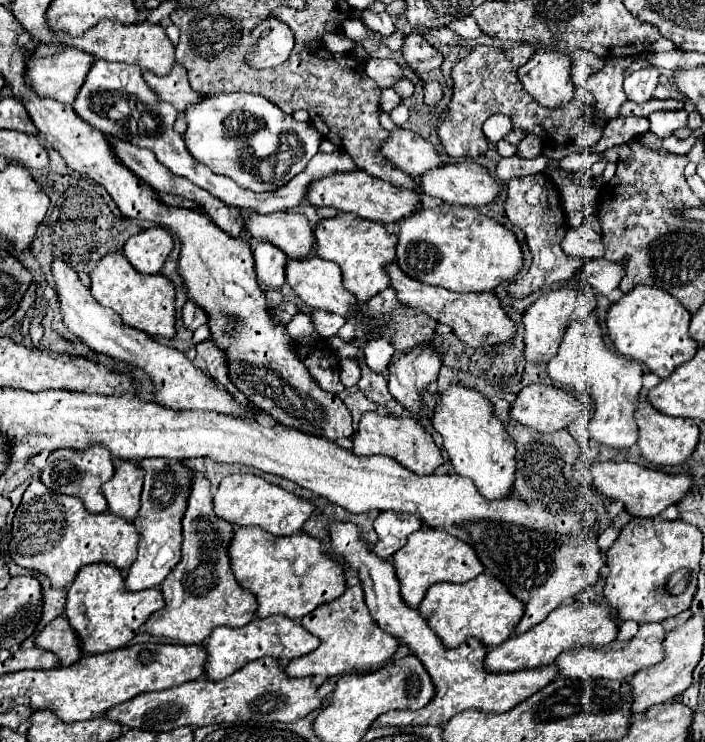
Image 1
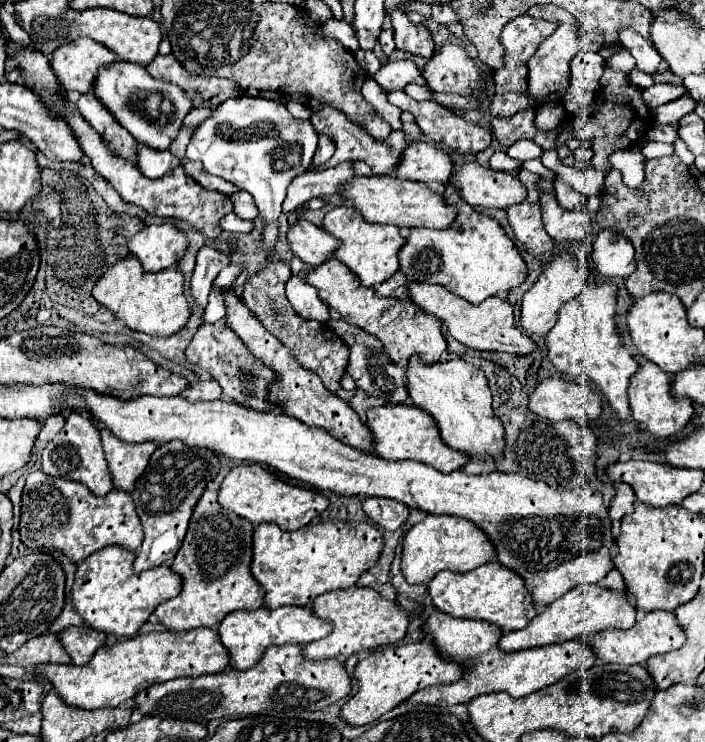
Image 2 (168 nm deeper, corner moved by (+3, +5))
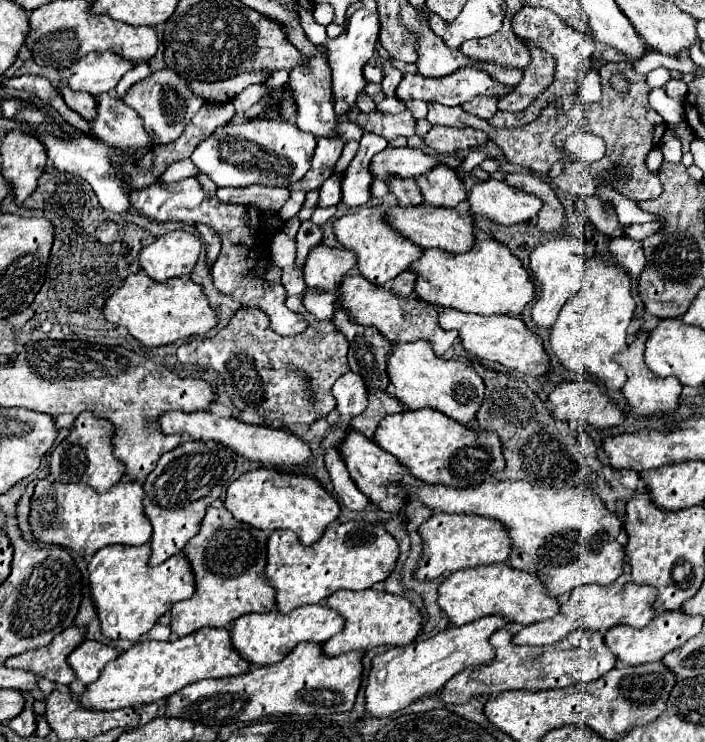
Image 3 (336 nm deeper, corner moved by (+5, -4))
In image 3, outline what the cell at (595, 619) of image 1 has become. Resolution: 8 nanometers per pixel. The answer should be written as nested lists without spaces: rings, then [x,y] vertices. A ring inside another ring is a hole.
[[[585,584],[581,588],[573,588],[569,598],[559,606],[559,612],[543,620],[541,624],[531,624],[529,628],[521,628],[513,636],[515,646],[549,646],[557,644],[563,638],[567,638],[571,632],[585,628],[585,630],[595,630],[595,632],[607,632],[613,626],[625,624],[631,628],[643,628],[649,624],[649,620],[655,618],[653,610],[653,588],[641,586],[641,584],[609,584],[609,586],[591,586]]]

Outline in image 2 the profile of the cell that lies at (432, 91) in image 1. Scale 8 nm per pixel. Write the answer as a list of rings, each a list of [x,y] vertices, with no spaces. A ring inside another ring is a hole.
[[[447,43],[429,57],[423,67],[423,77],[435,93],[457,93],[483,103],[487,99],[487,75],[469,59],[459,45]]]

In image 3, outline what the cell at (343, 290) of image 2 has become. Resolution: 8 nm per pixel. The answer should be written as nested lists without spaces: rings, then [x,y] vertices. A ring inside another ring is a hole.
[[[347,274],[335,292],[337,292],[337,306],[345,310],[355,324],[377,328],[391,344],[425,340],[433,346],[437,356],[443,356],[457,338],[457,332],[447,332],[437,324],[435,306],[427,306],[421,300],[407,300],[385,288],[377,288],[359,274]]]

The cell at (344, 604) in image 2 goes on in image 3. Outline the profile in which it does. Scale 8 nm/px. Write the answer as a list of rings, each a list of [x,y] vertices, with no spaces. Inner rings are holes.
[[[339,590],[327,598],[327,608],[341,614],[345,626],[339,634],[329,638],[323,644],[323,652],[327,656],[341,656],[351,650],[369,650],[377,646],[405,646],[415,640],[421,630],[421,614],[419,610],[405,598],[379,592],[379,590]]]

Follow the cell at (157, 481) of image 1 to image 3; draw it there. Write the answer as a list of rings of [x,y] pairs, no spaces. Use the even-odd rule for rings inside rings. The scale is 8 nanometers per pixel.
[[[187,440],[159,458],[155,470],[143,482],[143,508],[147,520],[153,526],[153,536],[149,540],[149,566],[157,566],[167,558],[179,554],[183,546],[199,532],[205,508],[221,496],[223,486],[227,484],[233,470],[233,452],[217,444],[193,444],[191,440]]]

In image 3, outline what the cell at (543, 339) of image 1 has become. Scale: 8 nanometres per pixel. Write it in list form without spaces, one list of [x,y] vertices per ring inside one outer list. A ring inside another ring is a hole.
[[[559,236],[559,238],[547,240],[545,244],[539,244],[531,252],[529,268],[531,268],[531,274],[535,276],[537,284],[541,286],[539,300],[531,308],[531,320],[537,328],[553,328],[553,324],[557,320],[557,314],[563,308],[563,304],[579,292],[581,282],[583,282],[583,272],[585,272],[583,248],[585,248],[583,240],[569,238],[569,236]]]

